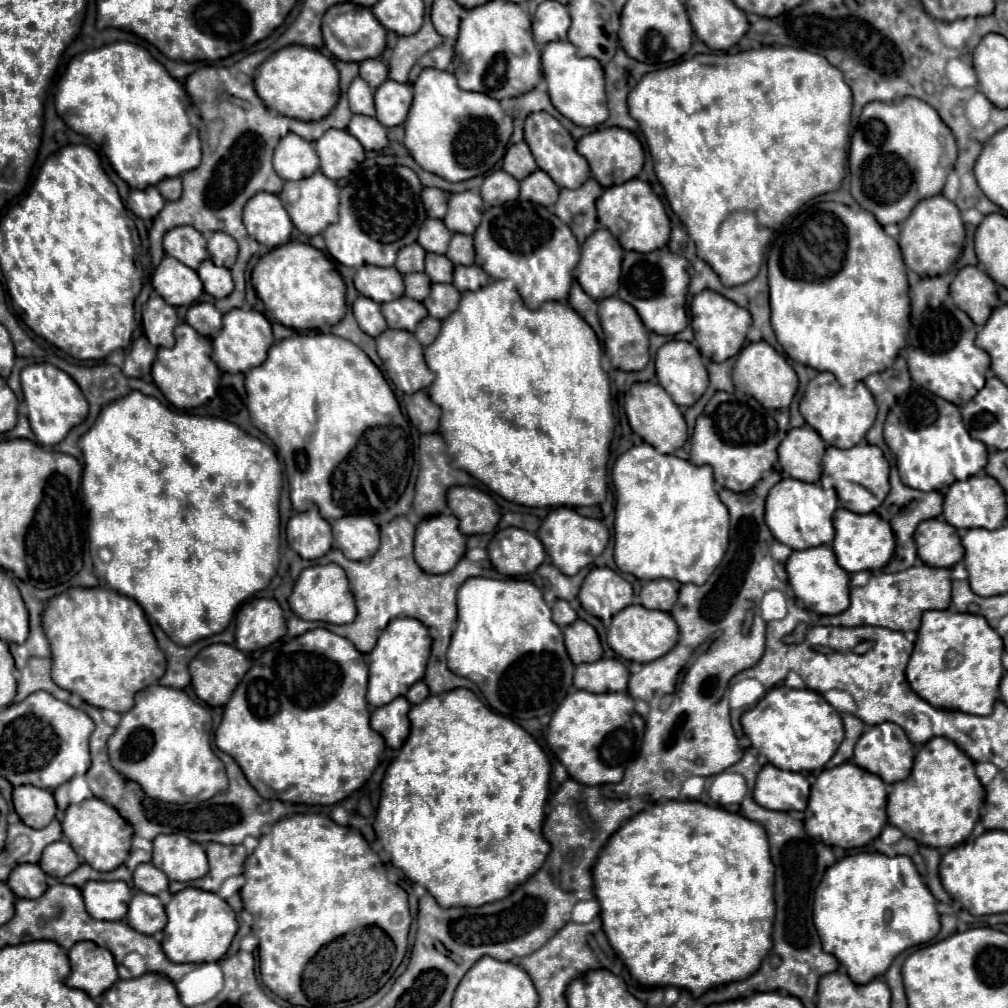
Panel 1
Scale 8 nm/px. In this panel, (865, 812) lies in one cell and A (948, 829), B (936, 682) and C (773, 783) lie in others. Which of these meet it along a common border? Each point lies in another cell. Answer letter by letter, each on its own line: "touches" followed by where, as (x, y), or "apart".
A: touches (886, 807)
B: apart
C: touches (808, 796)

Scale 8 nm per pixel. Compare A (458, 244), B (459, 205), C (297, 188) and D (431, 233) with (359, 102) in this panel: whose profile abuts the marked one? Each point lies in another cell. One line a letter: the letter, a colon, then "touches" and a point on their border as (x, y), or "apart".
A: apart
B: apart
C: apart
D: apart

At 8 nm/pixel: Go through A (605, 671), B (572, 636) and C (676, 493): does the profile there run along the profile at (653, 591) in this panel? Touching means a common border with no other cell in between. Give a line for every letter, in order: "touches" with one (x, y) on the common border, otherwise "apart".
A: apart
B: apart
C: touches (663, 578)

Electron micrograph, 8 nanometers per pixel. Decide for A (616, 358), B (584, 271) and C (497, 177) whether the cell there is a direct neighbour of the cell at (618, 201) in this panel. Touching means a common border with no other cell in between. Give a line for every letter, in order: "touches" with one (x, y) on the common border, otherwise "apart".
A: apart
B: touches (613, 236)
C: apart

